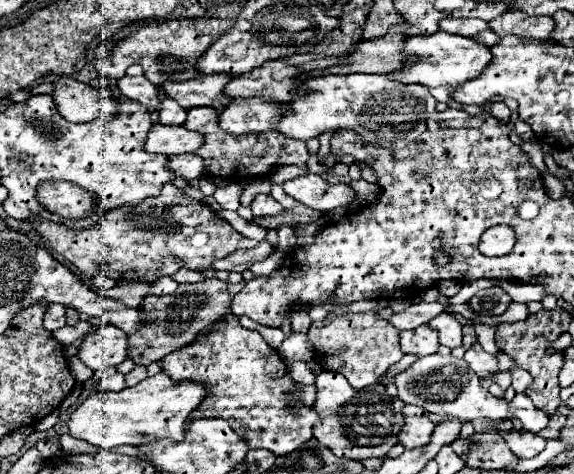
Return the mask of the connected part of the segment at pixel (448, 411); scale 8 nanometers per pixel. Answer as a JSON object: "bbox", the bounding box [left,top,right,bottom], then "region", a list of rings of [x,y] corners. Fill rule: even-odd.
{"bbox":[395,354,549,432],"region":[[[441,354],[419,358],[405,372],[395,376],[395,386],[399,390],[397,396],[405,404],[423,406],[427,412],[445,418],[459,418],[463,422],[477,420],[477,418],[487,418],[487,420],[517,418],[521,420],[527,432],[541,432],[549,424],[549,416],[541,408],[535,408],[531,398],[527,398],[525,394],[515,394],[513,400],[505,400],[483,390],[479,386],[479,376],[471,374],[471,368],[463,358],[441,356]]]}

